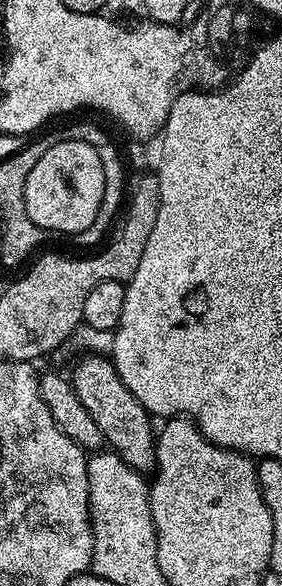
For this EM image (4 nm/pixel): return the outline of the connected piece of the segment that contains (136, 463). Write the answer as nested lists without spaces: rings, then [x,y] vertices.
[[[86,354],[80,359],[70,373],[71,385],[84,408],[98,424],[103,441],[131,468],[142,474],[147,473],[146,470],[151,471],[156,460],[156,432],[154,428],[152,430],[151,415],[126,388],[109,357]]]

